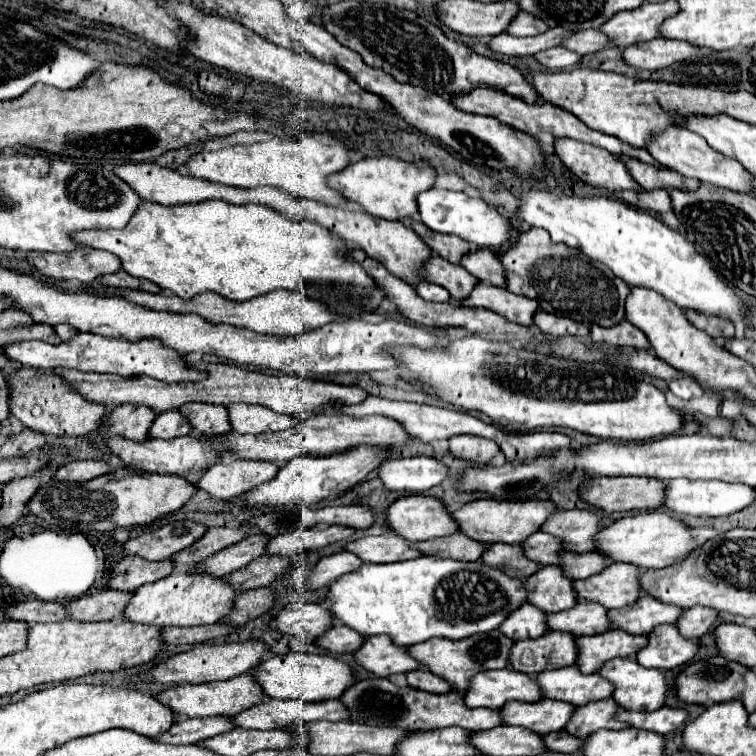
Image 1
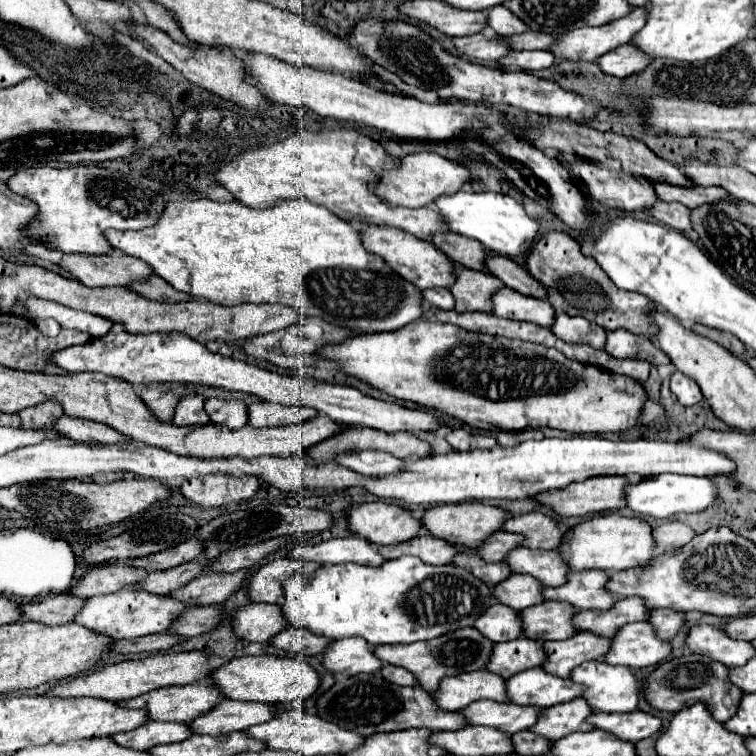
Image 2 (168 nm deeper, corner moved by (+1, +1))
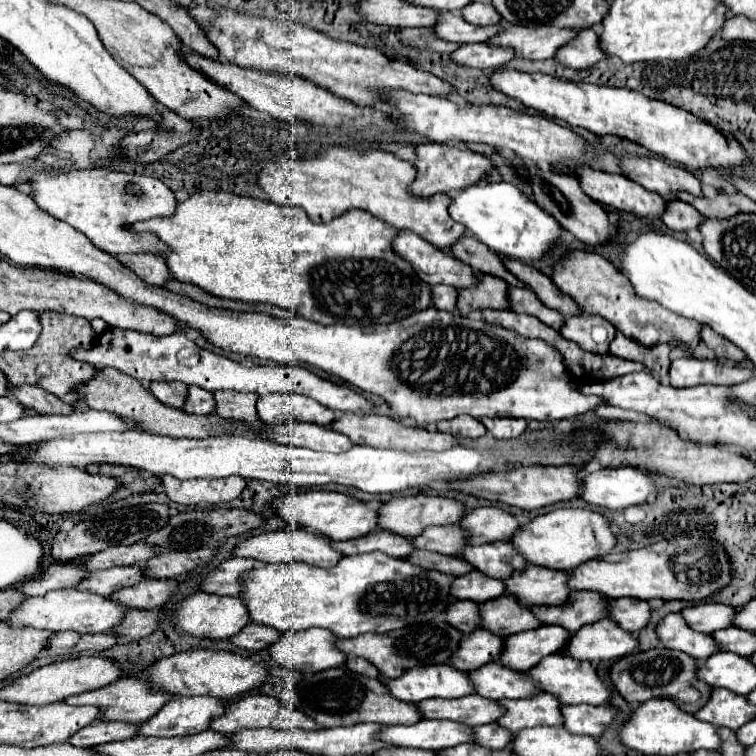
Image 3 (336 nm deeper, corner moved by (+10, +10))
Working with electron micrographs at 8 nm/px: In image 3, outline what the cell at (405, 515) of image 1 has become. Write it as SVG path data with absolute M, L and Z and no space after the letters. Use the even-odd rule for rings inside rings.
M340 492L288 494L284 500L274 500L272 506L290 524L294 524L298 528L316 530L316 532L320 532L332 540L352 540L352 538L360 538L360 536L370 534L370 532L380 528L380 524L378 524L380 514L376 510L372 510L362 500L352 498L348 494L340 494Z

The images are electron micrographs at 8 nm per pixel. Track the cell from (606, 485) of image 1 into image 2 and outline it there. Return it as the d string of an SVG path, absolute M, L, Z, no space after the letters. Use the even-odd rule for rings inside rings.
M599 475L581 483L571 483L565 489L533 495L533 499L541 505L551 507L561 517L585 517L601 511L623 509L625 485L627 485L625 477Z

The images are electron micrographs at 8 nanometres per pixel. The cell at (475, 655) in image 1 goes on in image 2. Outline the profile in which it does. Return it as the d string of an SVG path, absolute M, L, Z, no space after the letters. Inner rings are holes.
M465 627L465 629L457 629L457 631L451 631L449 635L441 635L437 639L429 639L429 641L375 647L375 655L377 655L377 659L381 659L389 665L405 667L411 675L415 675L417 685L423 691L431 693L431 691L437 689L437 685L443 677L459 675L459 673L465 673L465 671L485 669L489 655L491 655L491 649L493 649L493 641L485 639L477 629Z

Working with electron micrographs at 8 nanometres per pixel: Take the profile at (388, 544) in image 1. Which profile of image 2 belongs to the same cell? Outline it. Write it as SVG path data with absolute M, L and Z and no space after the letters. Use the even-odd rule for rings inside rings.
M341 537L321 541L317 545L295 545L289 559L305 559L319 565L343 565L343 563L357 563L377 567L385 559L379 555L377 547L363 537Z

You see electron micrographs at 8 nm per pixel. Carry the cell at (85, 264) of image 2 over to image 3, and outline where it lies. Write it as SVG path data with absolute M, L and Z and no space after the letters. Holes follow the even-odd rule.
M124 254L118 256L118 260L132 272L138 274L140 280L152 284L152 286L160 286L160 282L166 282L170 276L164 258L156 256L156 254Z

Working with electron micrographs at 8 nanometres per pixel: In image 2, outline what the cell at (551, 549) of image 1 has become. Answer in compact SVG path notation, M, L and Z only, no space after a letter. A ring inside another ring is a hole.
M495 531L493 535L489 535L489 539L485 539L485 543L481 543L479 547L457 547L457 553L471 553L471 555L481 555L481 559L491 561L503 561L503 557L519 547L519 543L523 541L521 535L515 533L507 533L507 531Z

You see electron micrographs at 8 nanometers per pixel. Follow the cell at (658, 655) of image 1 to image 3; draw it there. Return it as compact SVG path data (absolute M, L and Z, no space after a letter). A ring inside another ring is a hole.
M604 618L582 626L580 632L574 632L566 652L572 654L572 658L602 662L628 656L634 648L638 648L638 638L632 632L620 628L618 622Z

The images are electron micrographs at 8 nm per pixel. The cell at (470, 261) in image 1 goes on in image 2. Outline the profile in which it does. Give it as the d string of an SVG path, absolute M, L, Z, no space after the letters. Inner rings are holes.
M501 255L489 257L487 261L489 261L487 263L489 271L493 271L493 275L499 277L509 289L515 289L523 295L531 295L537 299L547 299L545 287L537 283L537 279L533 279L523 265L511 261L509 257L501 257Z

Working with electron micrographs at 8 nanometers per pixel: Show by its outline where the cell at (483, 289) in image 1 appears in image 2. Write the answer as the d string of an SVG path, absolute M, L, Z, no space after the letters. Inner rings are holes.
M503 287L493 295L493 313L503 319L529 321L541 327L551 327L555 319L555 309L547 299L527 297L509 287Z

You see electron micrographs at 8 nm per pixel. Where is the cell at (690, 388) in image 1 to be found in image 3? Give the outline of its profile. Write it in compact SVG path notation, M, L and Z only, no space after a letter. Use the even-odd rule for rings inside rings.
M678 358L670 366L670 384L674 388L692 388L700 384L740 384L752 376L752 368L724 366L716 360Z

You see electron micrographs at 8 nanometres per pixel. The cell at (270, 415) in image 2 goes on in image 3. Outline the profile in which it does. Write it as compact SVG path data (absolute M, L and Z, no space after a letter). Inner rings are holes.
M264 394L258 398L256 410L264 424L282 424L288 420L300 420L328 426L328 422L334 420L332 410L300 394Z

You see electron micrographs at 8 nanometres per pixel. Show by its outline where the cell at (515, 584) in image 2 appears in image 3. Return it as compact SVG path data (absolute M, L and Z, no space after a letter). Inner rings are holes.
M472 570L468 576L458 576L456 586L452 588L452 594L456 594L458 600L472 600L472 602L488 602L492 598L504 596L506 588L502 580L490 578L478 570Z

